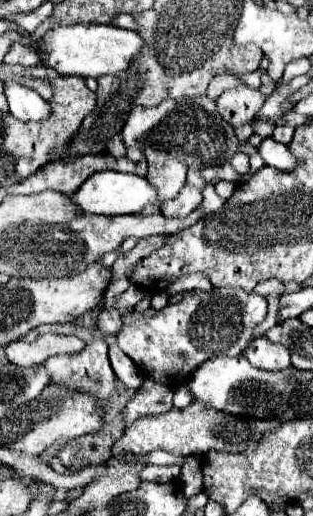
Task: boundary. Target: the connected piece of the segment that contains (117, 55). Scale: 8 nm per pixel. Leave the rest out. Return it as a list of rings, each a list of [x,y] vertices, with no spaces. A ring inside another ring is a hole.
[[[71,25],[71,27],[55,27],[45,33],[45,65],[53,67],[63,75],[79,75],[79,77],[101,77],[109,73],[125,71],[133,59],[143,49],[143,39],[129,29],[121,29],[115,25]]]

